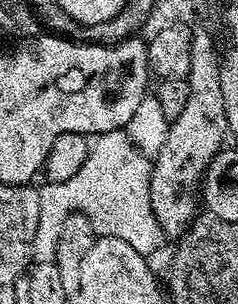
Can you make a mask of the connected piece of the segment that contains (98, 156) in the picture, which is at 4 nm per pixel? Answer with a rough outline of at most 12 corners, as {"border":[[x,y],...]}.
{"border":[[125,130],[99,134],[63,183],[38,187],[32,244],[57,258],[72,213],[147,257],[166,236],[151,160]]}

